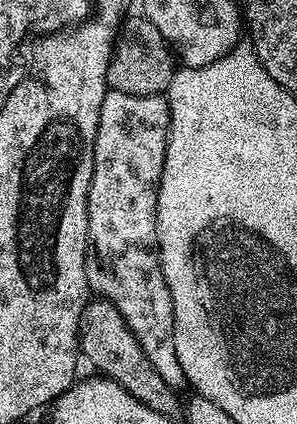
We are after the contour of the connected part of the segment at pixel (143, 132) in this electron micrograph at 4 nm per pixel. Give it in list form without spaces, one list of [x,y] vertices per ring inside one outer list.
[[[111,89],[105,91],[94,141],[94,169],[88,189],[88,255],[84,259],[84,268],[89,288],[117,307],[130,333],[137,338],[142,352],[146,353],[162,380],[168,386],[180,389],[185,386],[186,380],[174,349],[174,301],[162,273],[156,230],[156,198],[160,192],[160,174],[164,168],[167,144],[168,100],[163,94],[131,95]]]

